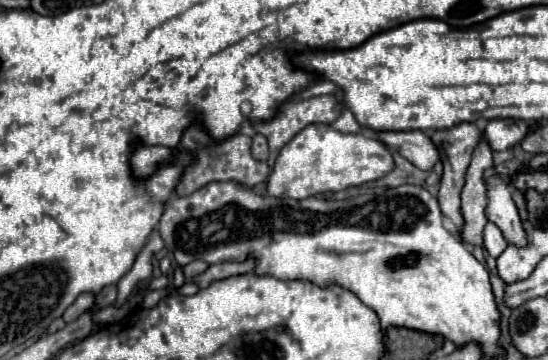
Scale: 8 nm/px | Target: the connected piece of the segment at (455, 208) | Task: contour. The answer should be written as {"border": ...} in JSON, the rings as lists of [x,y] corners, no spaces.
{"border":[[[458,123],[450,129],[440,129],[440,131],[432,131],[430,139],[432,143],[440,149],[440,161],[444,165],[444,173],[442,173],[442,181],[440,181],[440,191],[438,191],[438,203],[444,215],[448,215],[454,225],[460,229],[462,225],[462,217],[460,217],[460,189],[464,185],[464,175],[466,175],[466,167],[470,163],[470,155],[480,139],[480,129],[474,123]]]}

